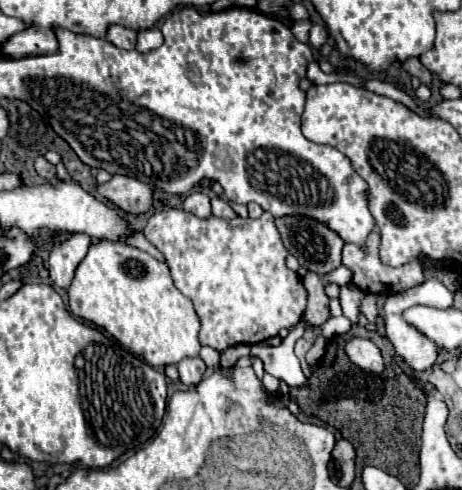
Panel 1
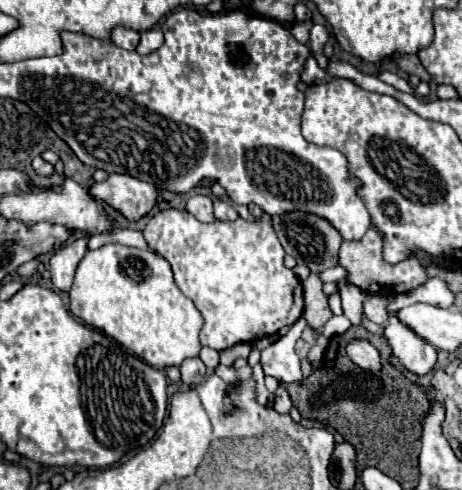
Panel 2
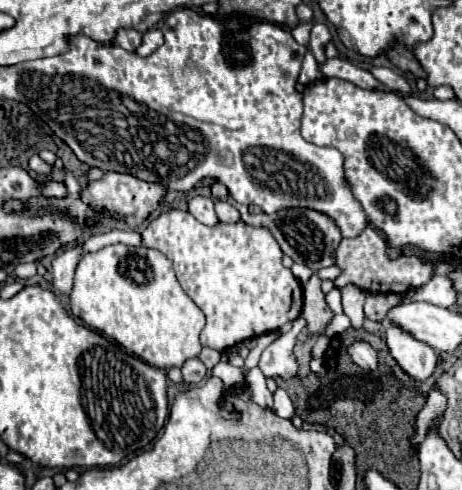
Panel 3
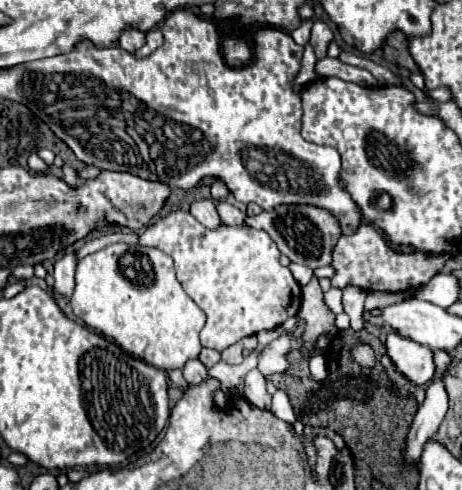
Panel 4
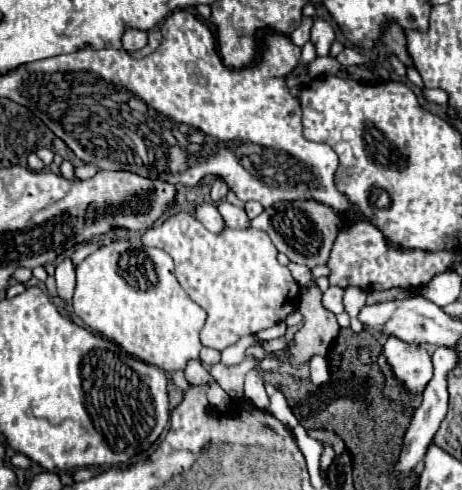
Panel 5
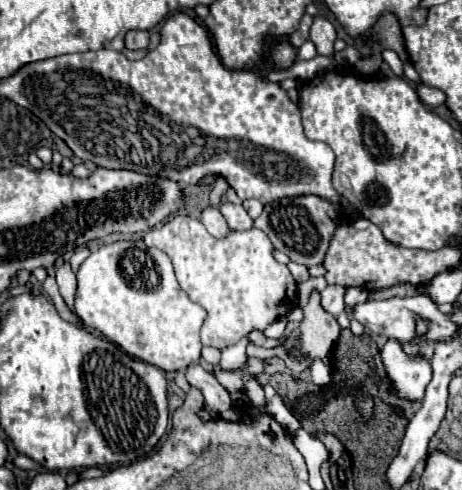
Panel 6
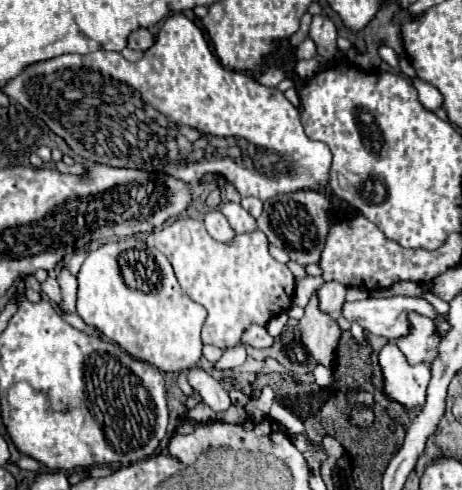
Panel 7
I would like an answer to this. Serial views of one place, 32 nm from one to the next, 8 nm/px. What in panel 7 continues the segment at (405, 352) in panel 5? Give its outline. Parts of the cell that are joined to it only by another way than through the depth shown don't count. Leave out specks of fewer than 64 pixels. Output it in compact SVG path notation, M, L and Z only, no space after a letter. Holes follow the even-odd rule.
M392 342L380 350L378 362L384 376L384 394L406 410L422 408L430 382L430 366L408 364L404 354Z

